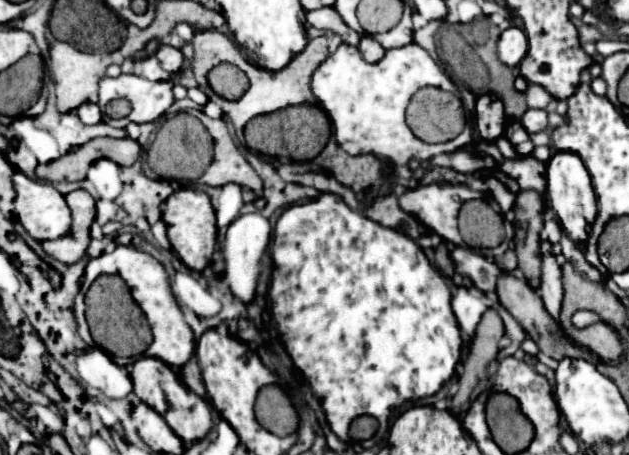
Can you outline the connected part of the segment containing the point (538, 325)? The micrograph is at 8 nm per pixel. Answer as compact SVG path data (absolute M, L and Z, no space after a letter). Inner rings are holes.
M503 273L503 275L499 277L499 281L497 281L497 295L499 295L501 305L523 325L523 329L525 329L527 335L537 343L537 347L541 349L541 353L545 353L545 355L549 355L549 357L553 357L553 359L557 359L557 361L563 359L563 357L581 357L581 355L577 355L577 345L573 345L573 343L569 343L569 341L565 341L565 339L555 341L555 339L551 337L551 329L559 327L559 323L547 313L547 309L543 307L541 297L539 297L539 293L533 291L527 283L521 283L519 279L515 279L515 277L509 275L509 273Z

